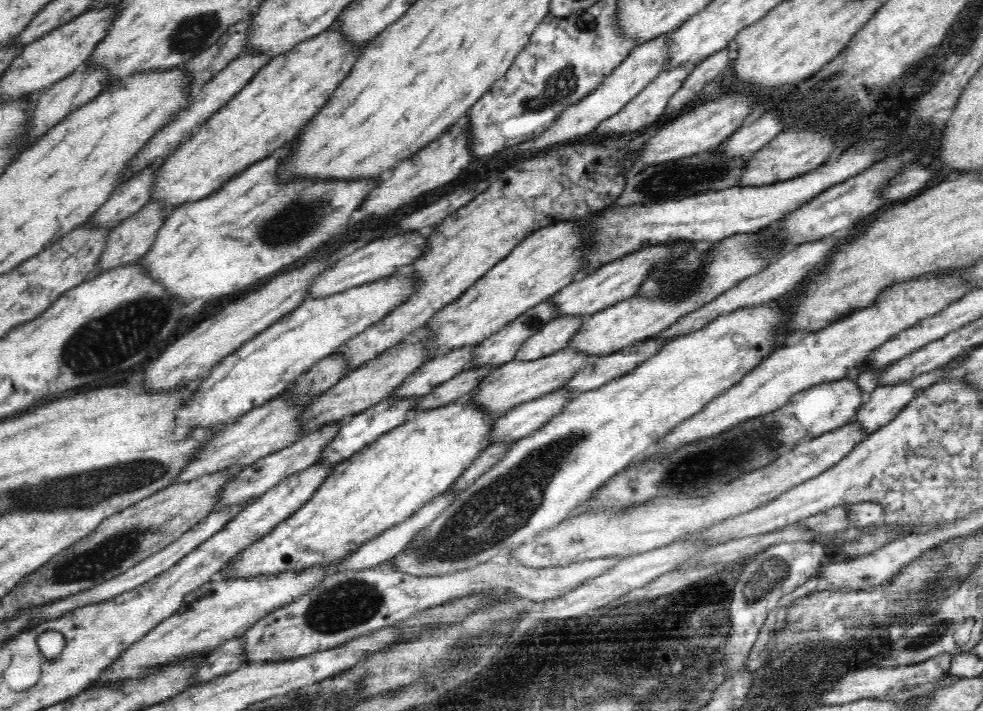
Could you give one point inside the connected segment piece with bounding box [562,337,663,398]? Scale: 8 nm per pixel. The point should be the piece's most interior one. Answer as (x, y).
(598, 371)

